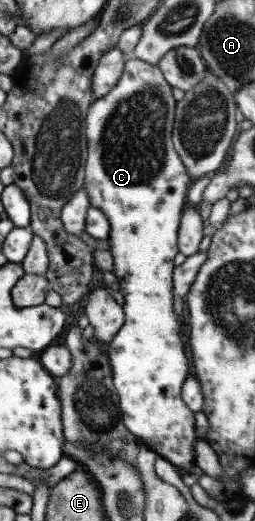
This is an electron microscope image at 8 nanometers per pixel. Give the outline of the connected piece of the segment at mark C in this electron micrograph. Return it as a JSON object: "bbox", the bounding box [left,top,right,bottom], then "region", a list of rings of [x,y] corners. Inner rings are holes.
{"bbox":[84,57,197,473],"region":[[[130,57],[126,58],[123,71],[116,85],[101,98],[94,101],[86,109],[85,120],[85,137],[87,143],[87,156],[84,163],[84,187],[89,198],[89,205],[97,207],[97,210],[107,218],[109,222],[109,252],[113,260],[113,274],[117,279],[119,291],[123,297],[123,305],[121,305],[124,313],[123,325],[117,330],[115,336],[107,343],[104,350],[108,357],[109,365],[111,366],[112,384],[117,394],[118,408],[121,410],[121,421],[124,425],[124,430],[129,431],[137,440],[145,445],[150,451],[156,455],[160,455],[167,460],[178,473],[188,471],[195,464],[194,444],[197,441],[195,437],[195,423],[193,422],[193,412],[183,403],[181,399],[181,385],[184,379],[189,376],[189,361],[183,352],[183,341],[179,337],[179,317],[173,312],[172,306],[172,291],[171,291],[171,275],[173,271],[173,257],[177,255],[178,247],[176,243],[177,229],[179,219],[183,211],[183,201],[185,201],[186,191],[189,188],[189,175],[185,171],[185,167],[181,163],[177,152],[175,151],[171,141],[172,123],[174,120],[174,108],[176,101],[172,97],[172,88],[165,82],[162,73],[155,65],[145,63],[141,60],[135,60]]]}

